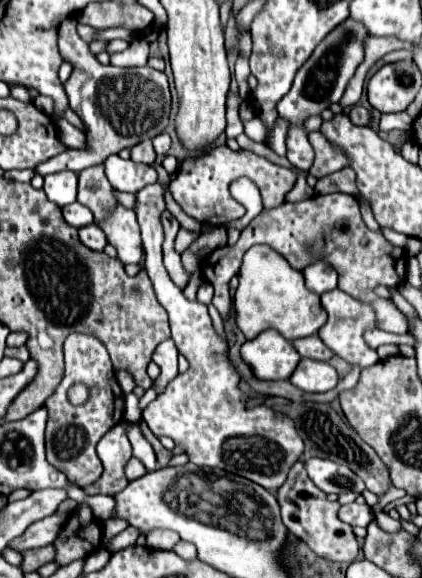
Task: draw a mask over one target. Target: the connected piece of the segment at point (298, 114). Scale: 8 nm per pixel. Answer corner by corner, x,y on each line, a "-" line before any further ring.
346,18
316,46
312,56
296,72
296,80
290,92
278,102
280,118
290,122
288,136
286,136
286,158
290,160
292,166
300,170
308,170
312,166
314,150
308,142
308,132
304,128
304,122
310,116
320,116
322,110
330,108
330,104
340,102
350,78
356,74
356,68
364,60
364,40
366,38
368,38
368,30
364,28
364,24
352,18

